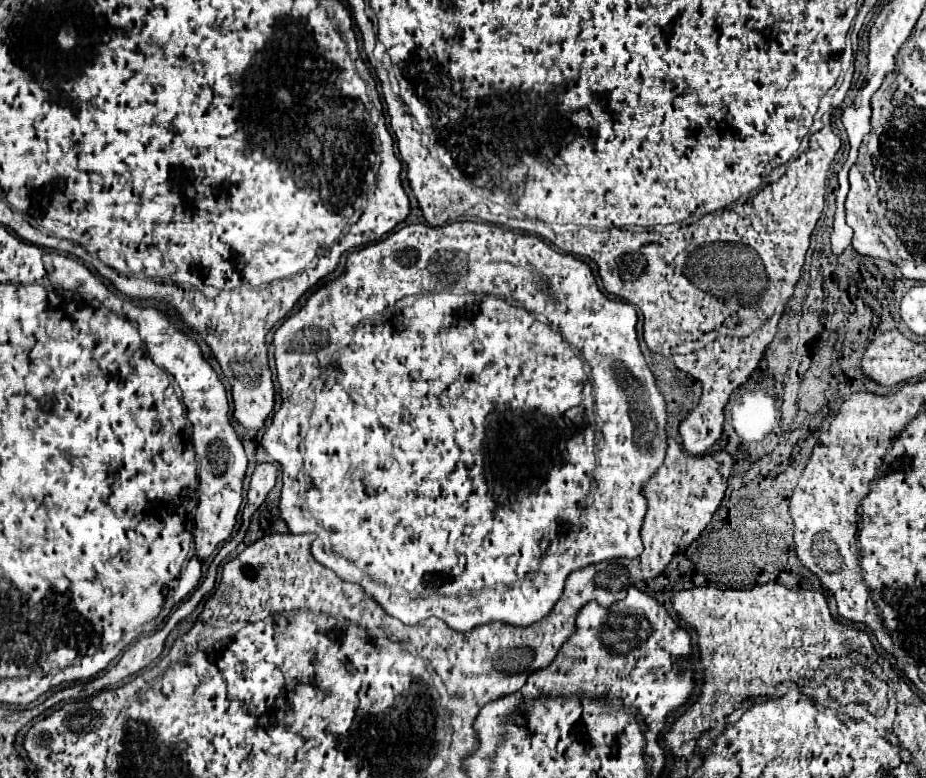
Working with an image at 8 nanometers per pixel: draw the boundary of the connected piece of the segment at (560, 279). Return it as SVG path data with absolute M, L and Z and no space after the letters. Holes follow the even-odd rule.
M463 220L433 228L427 236L423 236L419 248L415 250L413 268L411 268L411 226L427 226L427 224L403 226L401 230L389 234L385 240L369 244L357 252L351 252L347 256L345 272L335 280L319 286L295 314L289 314L283 320L283 324L273 334L275 366L277 366L277 380L281 386L283 404L275 412L271 426L265 430L261 446L283 468L281 472L283 490L279 500L279 512L281 518L287 522L289 532L317 534L317 538L311 544L311 554L319 564L331 568L339 578L359 584L363 592L371 596L389 616L401 620L403 624L419 624L435 616L457 632L469 632L475 626L487 622L529 626L553 612L555 604L563 596L565 580L571 572L603 560L637 558L643 552L643 542L639 536L647 512L647 498L643 494L643 488L645 482L653 478L655 472L665 462L667 402L657 386L651 368L647 366L641 354L635 332L637 324L635 308L629 302L605 296L597 288L589 264L571 254L563 254L551 248L537 236L505 230L489 222ZM473 282L477 282L477 292L473 294L481 296L451 294L451 292L437 294L437 290L463 290L465 284ZM503 298L509 298L509 302L521 302L521 306L529 306L529 310L507 304ZM569 344L577 346L583 358L579 356L577 348ZM585 364L591 366L593 380L589 378L589 370L585 368ZM597 426L601 428L601 432L613 432L613 446L597 448L597 436L599 436ZM489 460L497 462L495 490L489 486L487 480Z

